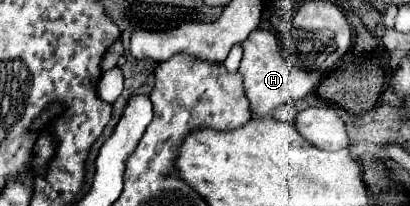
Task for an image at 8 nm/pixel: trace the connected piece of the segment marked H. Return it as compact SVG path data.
M263 28L253 30L247 42L243 42L243 60L239 72L243 74L245 96L251 102L253 118L267 118L277 106L305 98L321 80L321 72L305 72L303 68L297 68L291 62L287 62L279 50L275 36Z

